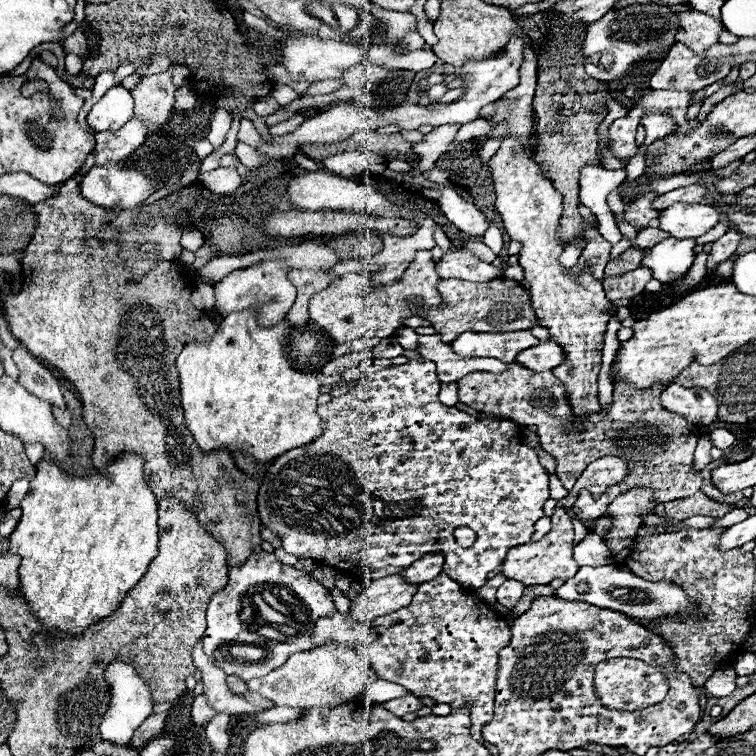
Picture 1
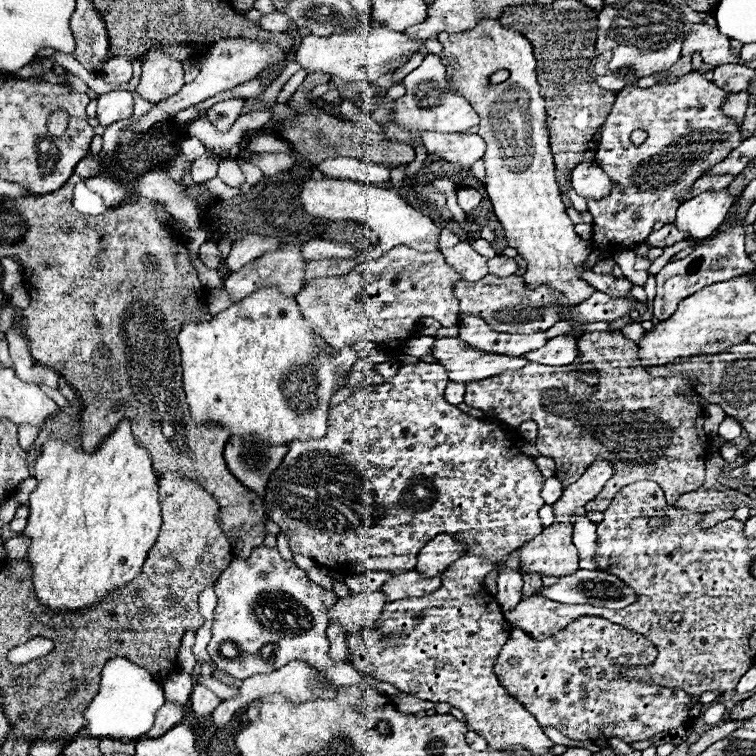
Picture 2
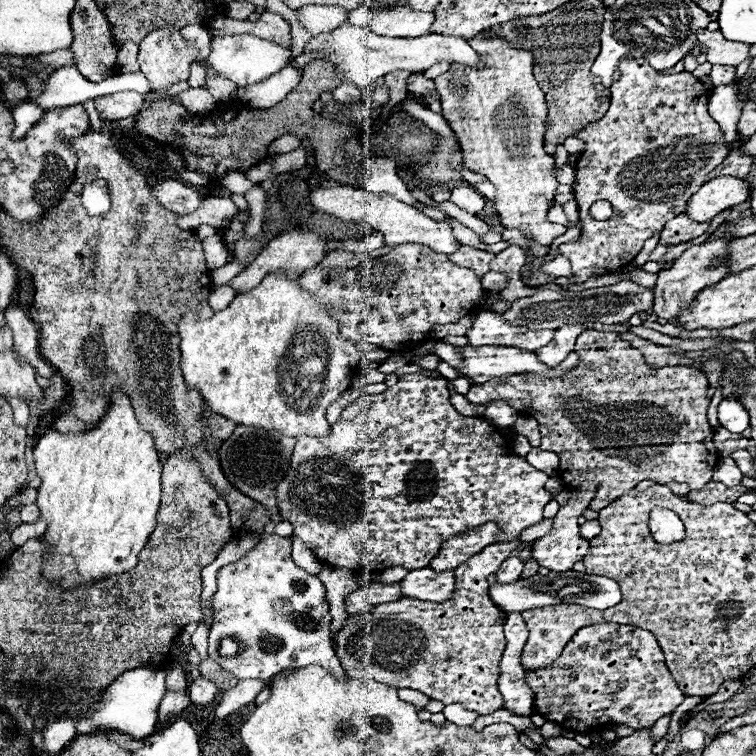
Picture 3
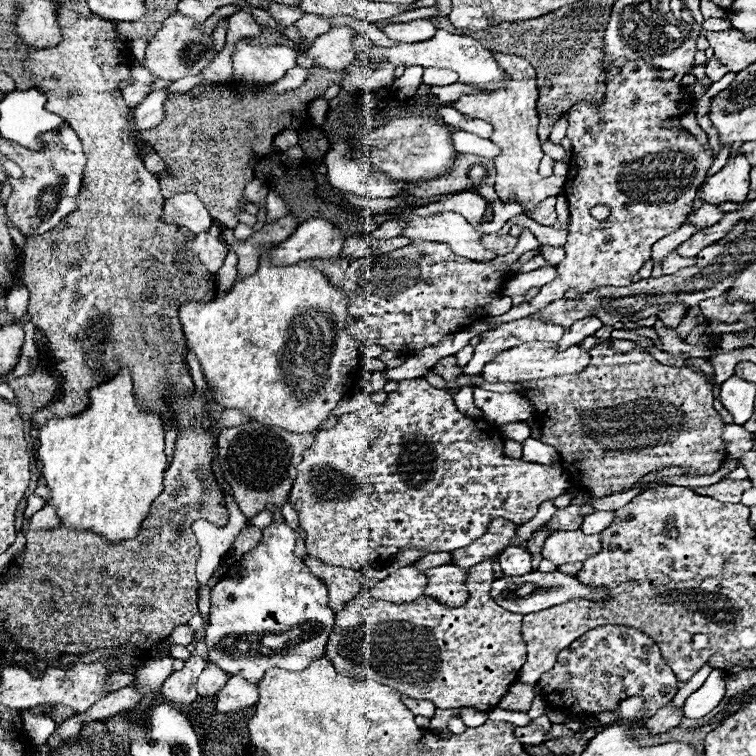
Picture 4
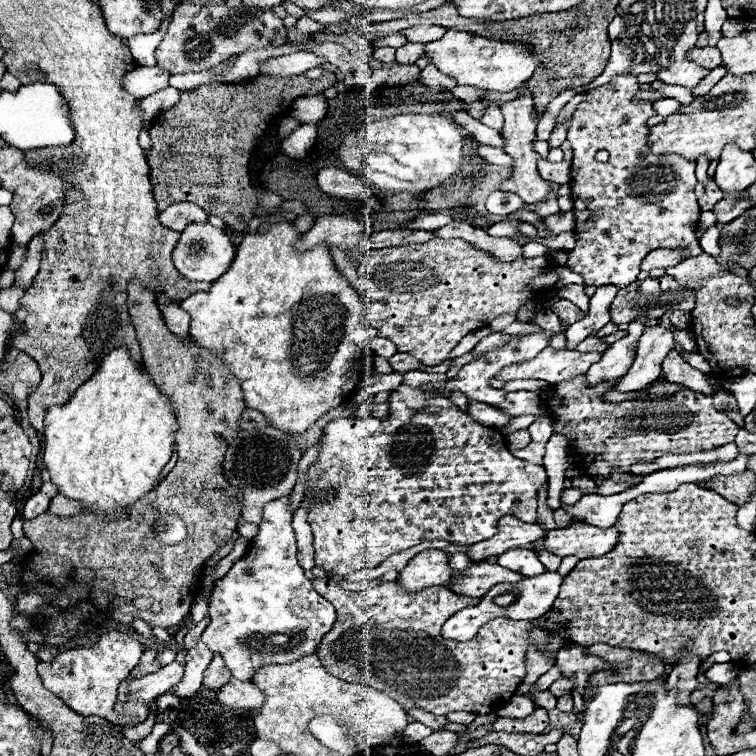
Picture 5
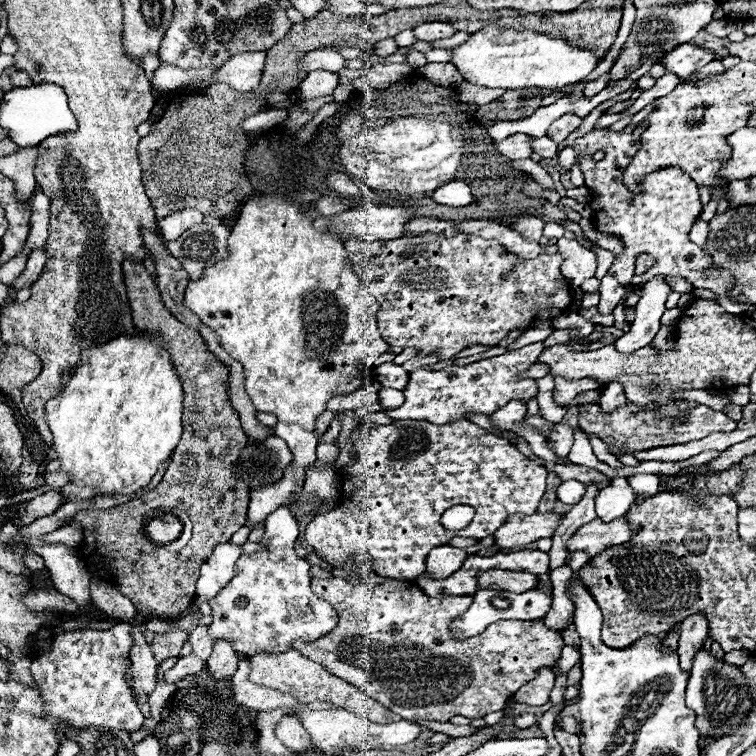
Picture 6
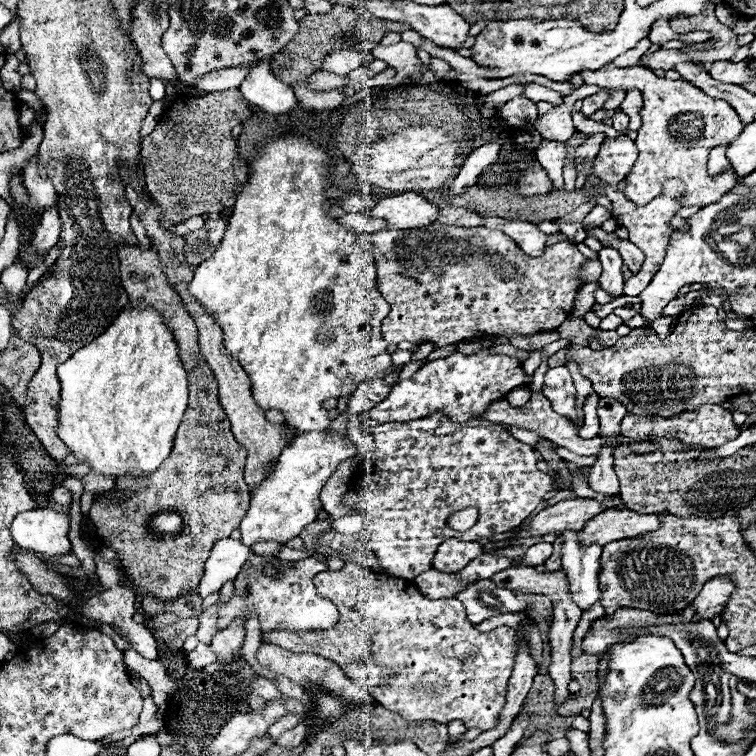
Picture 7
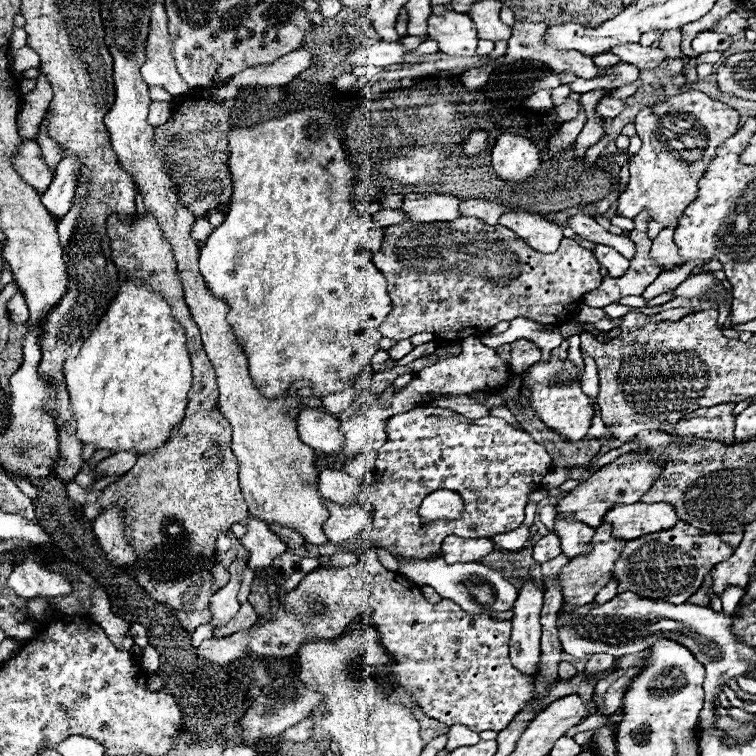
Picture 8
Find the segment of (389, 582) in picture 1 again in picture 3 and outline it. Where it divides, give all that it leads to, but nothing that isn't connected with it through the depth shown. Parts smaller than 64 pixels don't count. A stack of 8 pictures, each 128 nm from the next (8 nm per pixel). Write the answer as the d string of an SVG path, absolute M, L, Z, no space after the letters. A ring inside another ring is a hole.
M430 568L412 570L400 580L400 592L406 598L446 602L454 596L454 572L434 572Z

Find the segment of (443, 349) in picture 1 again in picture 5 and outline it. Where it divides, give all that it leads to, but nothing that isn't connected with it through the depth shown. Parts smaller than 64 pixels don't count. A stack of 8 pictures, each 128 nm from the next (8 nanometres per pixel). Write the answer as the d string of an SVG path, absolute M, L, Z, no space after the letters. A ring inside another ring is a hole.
M552 346L544 348L532 360L518 362L502 368L496 378L510 380L546 380L550 384L570 380L574 376L586 374L588 368L602 358L600 352L578 352L578 350L554 350Z

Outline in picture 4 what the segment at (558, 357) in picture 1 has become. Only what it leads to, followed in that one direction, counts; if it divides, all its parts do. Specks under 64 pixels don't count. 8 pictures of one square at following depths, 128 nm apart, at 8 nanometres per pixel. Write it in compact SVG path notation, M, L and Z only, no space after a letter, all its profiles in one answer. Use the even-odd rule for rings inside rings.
M584 318L580 322L574 322L570 328L564 328L564 336L560 342L556 342L556 348L566 350L568 346L576 346L600 328L602 328L602 322L598 318Z

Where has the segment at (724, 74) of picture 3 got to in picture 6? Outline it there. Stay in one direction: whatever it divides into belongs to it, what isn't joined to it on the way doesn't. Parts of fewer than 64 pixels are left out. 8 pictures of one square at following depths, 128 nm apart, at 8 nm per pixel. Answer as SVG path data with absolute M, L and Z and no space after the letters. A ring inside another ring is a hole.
M684 44L684 46L678 46L676 50L668 52L666 58L662 60L662 64L668 72L684 78L684 76L690 76L692 70L698 70L700 66L706 66L712 60L714 60L714 52L694 46L694 44Z

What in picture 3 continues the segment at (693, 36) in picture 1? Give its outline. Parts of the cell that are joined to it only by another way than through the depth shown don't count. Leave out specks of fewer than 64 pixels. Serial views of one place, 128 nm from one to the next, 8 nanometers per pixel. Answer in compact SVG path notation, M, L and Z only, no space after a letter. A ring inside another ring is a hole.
M698 30L696 32L698 42L706 48L706 58L710 64L726 64L726 66L738 66L742 60L748 58L748 48L740 42L726 40L720 30Z

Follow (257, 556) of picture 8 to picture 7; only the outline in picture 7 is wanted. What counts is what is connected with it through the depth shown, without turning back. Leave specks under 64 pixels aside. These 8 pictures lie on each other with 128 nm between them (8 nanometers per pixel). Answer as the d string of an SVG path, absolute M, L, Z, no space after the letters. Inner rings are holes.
M482 350L474 356L462 356L456 352L446 358L432 360L416 370L410 378L396 382L388 398L362 413L360 422L367 417L380 422L408 422L440 412L448 420L464 424L482 416L490 404L506 398L506 394L514 388L528 386L530 382L532 378L524 372L522 360L498 354L492 356L488 350ZM304 432L286 446L278 458L276 470L254 488L250 508L240 524L242 544L252 546L258 540L272 540L278 544L286 544L290 538L298 536L300 530L314 522L318 512L322 510L320 504L320 490L326 480L332 476L336 466L344 460L357 455L357 446L349 435L328 436L324 432Z

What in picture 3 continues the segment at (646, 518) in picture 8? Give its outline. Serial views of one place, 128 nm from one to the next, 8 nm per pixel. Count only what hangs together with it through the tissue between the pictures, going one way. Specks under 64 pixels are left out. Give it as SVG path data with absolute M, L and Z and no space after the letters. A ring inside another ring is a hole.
M584 480L580 486L572 492L571 498L566 504L560 506L557 515L552 520L552 530L534 540L532 542L532 558L548 568L548 570L554 570L554 572L566 572L566 570L572 570L572 566L582 560L586 556L586 550L588 550L588 542L584 542L578 534L578 522L576 519L582 515L583 511L588 508L591 500L595 497L598 482L596 480Z

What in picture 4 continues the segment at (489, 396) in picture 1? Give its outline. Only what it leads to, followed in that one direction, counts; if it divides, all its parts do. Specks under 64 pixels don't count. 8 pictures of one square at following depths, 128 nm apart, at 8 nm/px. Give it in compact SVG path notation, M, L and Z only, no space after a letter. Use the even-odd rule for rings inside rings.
M612 338L598 340L598 344L588 350L590 364L580 374L560 376L560 378L544 378L540 382L518 382L520 388L516 392L522 398L526 398L528 402L532 402L532 406L536 408L536 416L534 418L540 424L540 430L542 430L540 440L544 444L550 444L550 446L556 448L556 452L562 458L562 468L570 474L572 482L578 488L584 488L586 492L590 492L594 498L604 498L604 496L610 496L610 494L616 494L616 492L628 492L628 490L632 490L632 486L642 476L646 476L650 472L656 472L656 470L662 470L662 468L670 468L670 466L682 466L686 470L692 470L694 472L692 476L706 476L706 474L716 472L720 468L722 460L726 458L726 448L724 448L724 442L722 442L722 428L726 424L718 418L716 410L712 408L712 402L714 402L712 382L708 382L702 374L698 374L698 372L694 372L690 368L678 368L676 370L676 366L664 366L652 354L648 354L642 348L634 348L634 350L628 350L628 352L616 352L610 346L610 342L612 342Z

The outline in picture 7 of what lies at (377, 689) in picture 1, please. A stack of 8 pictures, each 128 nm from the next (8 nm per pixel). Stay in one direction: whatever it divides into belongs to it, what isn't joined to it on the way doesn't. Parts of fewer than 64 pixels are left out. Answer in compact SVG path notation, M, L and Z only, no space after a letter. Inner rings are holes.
M252 554L248 558L248 562L244 564L244 574L246 574L246 596L238 596L236 592L232 594L232 598L224 604L220 604L220 616L218 616L218 628L224 630L228 628L234 618L242 618L242 620L248 620L250 614L256 614L258 620L260 620L260 632L276 632L276 630L310 630L310 632L318 632L318 630L330 630L332 626L336 626L338 622L338 610L332 602L324 600L324 598L318 598L318 592L312 584L312 578L320 572L320 570L326 570L328 564L326 562L320 562L320 560L296 560L296 562L284 562L284 560L276 560L276 558L270 558L270 556L258 556L258 554ZM272 568L274 570L274 576L268 576L266 570Z

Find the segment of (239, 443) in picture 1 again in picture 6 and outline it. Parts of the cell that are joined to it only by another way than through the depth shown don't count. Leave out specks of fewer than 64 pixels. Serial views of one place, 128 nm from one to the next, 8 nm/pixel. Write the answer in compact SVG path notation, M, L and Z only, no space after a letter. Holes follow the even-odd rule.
M274 192L274 194L264 194L264 196L256 196L252 200L248 200L242 210L240 210L240 218L236 220L232 232L230 232L230 238L228 238L228 244L230 244L230 256L222 262L218 262L216 266L208 268L204 272L204 276L200 280L192 280L186 288L186 294L184 294L184 306L194 312L202 324L210 326L222 348L232 356L236 358L242 368L244 368L244 386L246 386L246 394L250 396L250 400L254 402L256 410L258 412L268 412L268 414L274 414L280 422L286 422L286 424L298 424L302 426L304 430L314 430L314 422L316 418L326 410L326 404L330 398L338 396L338 394L352 394L354 390L362 388L366 376L368 376L368 370L372 370L376 358L380 354L386 352L388 344L380 338L378 334L378 326L376 326L376 312L378 312L378 304L374 304L375 298L369 298L368 290L362 288L362 282L356 278L354 266L360 266L368 256L372 254L378 254L380 252L381 241L375 241L367 243L366 250L362 249L360 253L354 253L354 262L348 262L348 253L346 258L346 252L344 252L344 244L338 240L338 238L332 238L330 234L324 234L324 232L318 232L312 228L312 220L306 218L300 210L300 204L292 202L292 200L286 200L282 192Z

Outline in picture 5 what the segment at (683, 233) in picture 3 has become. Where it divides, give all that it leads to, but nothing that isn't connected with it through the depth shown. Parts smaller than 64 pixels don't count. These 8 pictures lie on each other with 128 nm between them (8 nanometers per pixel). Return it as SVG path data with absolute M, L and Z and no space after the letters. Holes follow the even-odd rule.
M736 192L734 194L724 194L724 200L720 200L712 212L716 214L716 222L718 224L726 224L730 222L732 218L738 218L744 210L750 208L750 202L748 200L736 200Z

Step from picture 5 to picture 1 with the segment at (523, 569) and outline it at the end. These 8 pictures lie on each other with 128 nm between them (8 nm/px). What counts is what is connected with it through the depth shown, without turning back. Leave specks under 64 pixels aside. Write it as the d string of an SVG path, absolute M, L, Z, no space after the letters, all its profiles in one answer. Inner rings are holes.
M506 580L506 582L498 588L496 602L500 602L500 604L506 606L506 608L514 608L514 606L518 604L522 592L524 592L524 586L522 586L520 582L516 582L516 580Z

